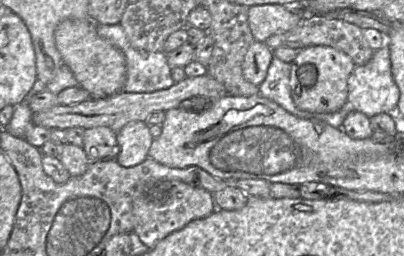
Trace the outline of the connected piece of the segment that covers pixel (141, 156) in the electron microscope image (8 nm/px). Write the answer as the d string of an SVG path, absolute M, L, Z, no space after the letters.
M146 121L131 122L117 132L120 152L116 158L123 167L133 167L148 158L153 137Z

